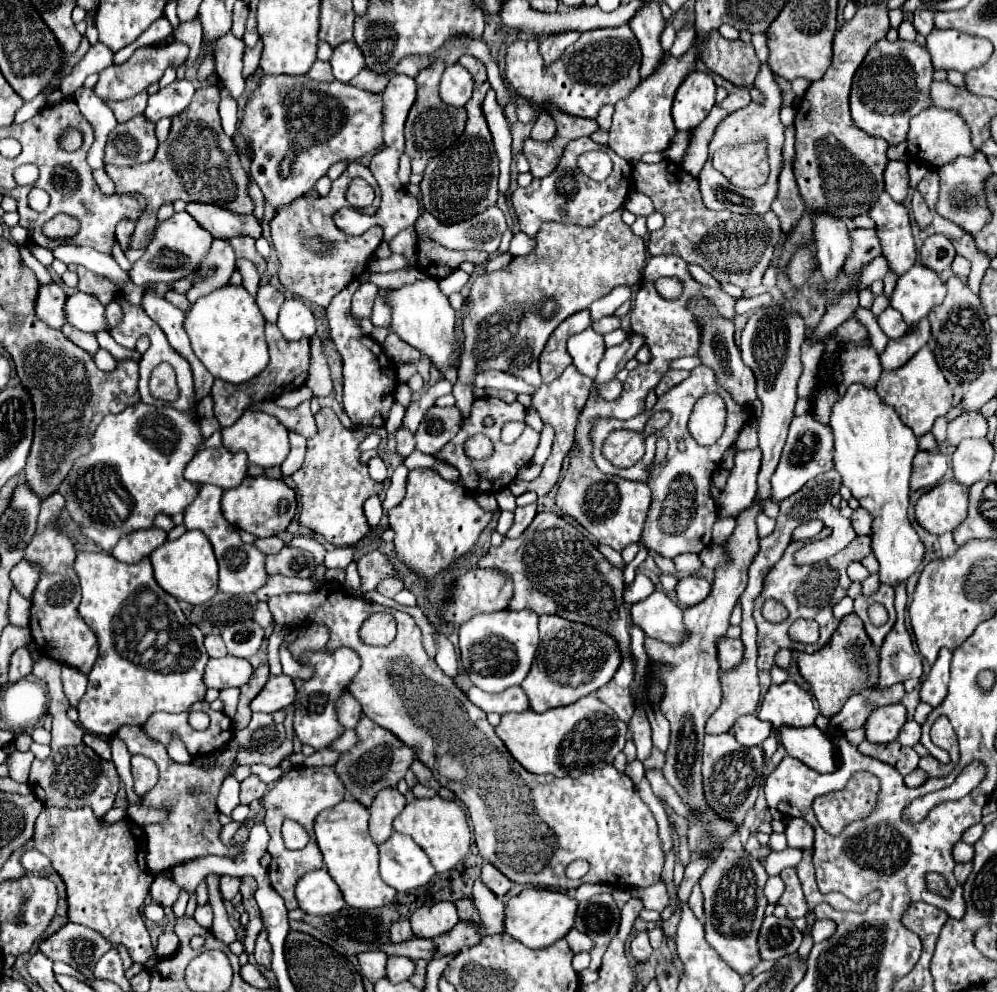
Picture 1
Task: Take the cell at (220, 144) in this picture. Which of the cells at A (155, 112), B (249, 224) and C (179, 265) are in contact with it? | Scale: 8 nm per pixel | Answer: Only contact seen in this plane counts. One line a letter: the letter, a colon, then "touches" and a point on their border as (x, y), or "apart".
A: touches (186, 106)
B: touches (219, 206)
C: touches (150, 235)

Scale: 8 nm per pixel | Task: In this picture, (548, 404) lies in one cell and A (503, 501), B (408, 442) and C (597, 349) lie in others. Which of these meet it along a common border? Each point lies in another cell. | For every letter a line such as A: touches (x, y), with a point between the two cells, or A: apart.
A: touches (511, 492)
B: apart
C: touches (580, 372)

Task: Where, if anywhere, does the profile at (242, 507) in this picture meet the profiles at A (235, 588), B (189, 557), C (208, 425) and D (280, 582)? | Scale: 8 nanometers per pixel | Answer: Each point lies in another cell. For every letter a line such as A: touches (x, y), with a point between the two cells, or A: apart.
A: touches (222, 512)
B: apart
C: apart
D: apart

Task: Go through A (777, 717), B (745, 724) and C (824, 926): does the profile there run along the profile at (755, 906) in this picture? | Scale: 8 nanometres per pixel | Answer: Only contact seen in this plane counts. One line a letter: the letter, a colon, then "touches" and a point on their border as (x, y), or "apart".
A: apart
B: apart
C: apart

